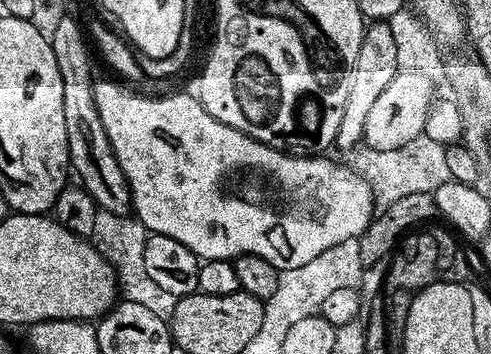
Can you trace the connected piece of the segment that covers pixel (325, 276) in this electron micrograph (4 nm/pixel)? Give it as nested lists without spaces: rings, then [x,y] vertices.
[[[359,241],[342,242],[334,248],[326,248],[322,256],[314,256],[310,264],[302,264],[302,268],[290,268],[287,277],[281,276],[278,288],[274,288],[274,296],[264,303],[265,315],[258,338],[276,338],[276,334],[286,334],[290,324],[297,320],[306,320],[306,316],[319,314],[322,300],[330,296],[337,288],[359,287],[366,274],[366,267],[360,259]]]

